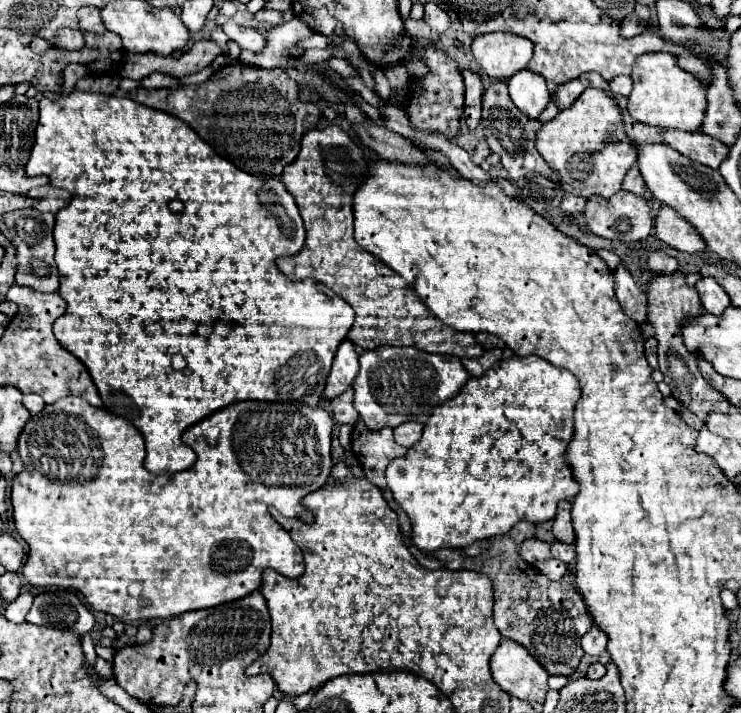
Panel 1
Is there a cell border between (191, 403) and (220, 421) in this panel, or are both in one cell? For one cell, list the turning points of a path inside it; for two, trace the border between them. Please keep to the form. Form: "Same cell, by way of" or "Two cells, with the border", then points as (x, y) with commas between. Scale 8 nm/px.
Two cells, with the border (184, 431), (189, 426), (200, 422), (203, 418), (214, 414), (217, 410), (240, 402)

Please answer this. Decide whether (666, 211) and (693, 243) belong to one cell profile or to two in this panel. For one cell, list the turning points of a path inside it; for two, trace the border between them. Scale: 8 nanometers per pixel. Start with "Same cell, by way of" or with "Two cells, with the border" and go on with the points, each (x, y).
Same cell, by way of (690, 243)

